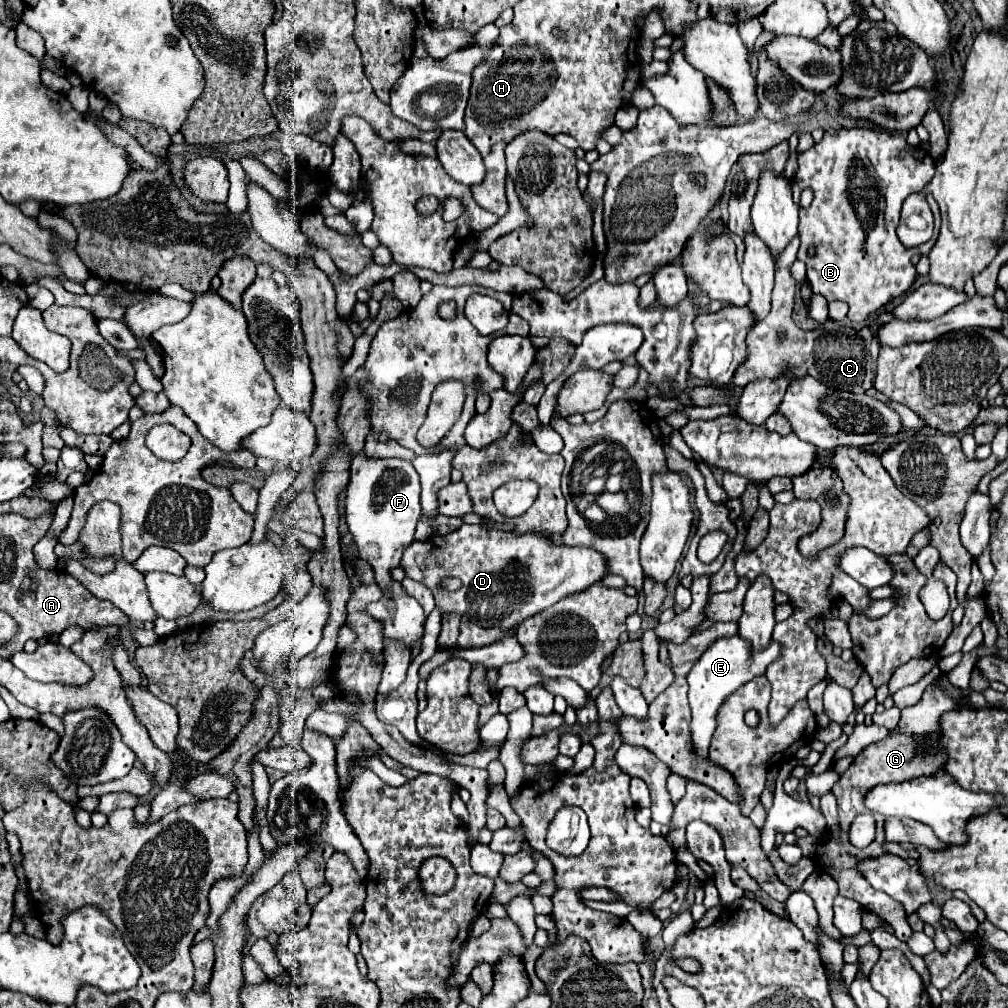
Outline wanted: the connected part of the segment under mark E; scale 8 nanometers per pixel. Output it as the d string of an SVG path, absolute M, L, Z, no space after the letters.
M722 636L718 640L714 640L704 654L700 656L700 660L694 664L694 668L688 672L688 702L692 708L692 742L694 748L700 756L708 754L708 746L710 746L710 738L714 734L716 728L716 710L720 708L722 700L732 694L738 686L750 682L754 676L762 676L766 672L766 666L770 662L774 662L780 654L780 646L776 642L770 644L768 650L764 652L752 652L750 644L746 640L742 640L740 636Z

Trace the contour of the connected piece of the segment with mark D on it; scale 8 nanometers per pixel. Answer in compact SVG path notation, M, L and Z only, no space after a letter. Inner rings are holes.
M462 524L446 536L432 534L424 542L414 540L406 548L400 568L408 578L432 590L442 614L458 612L462 616L458 646L480 648L502 640L524 618L546 610L560 598L600 582L606 574L606 558L590 548L554 546L538 534L518 536ZM444 578L460 578L462 586L450 592L442 588Z

